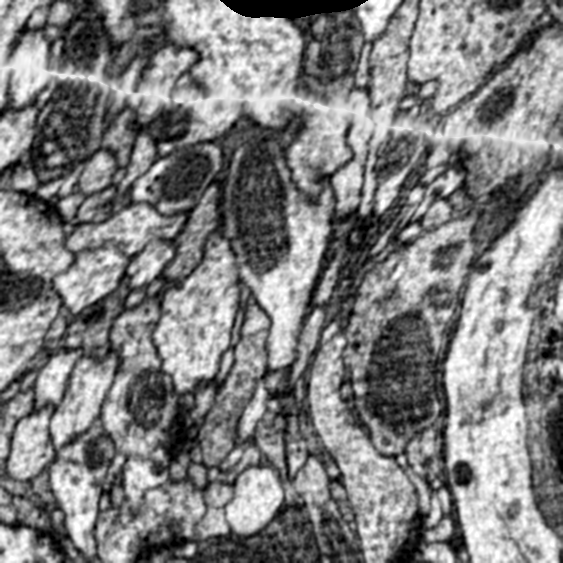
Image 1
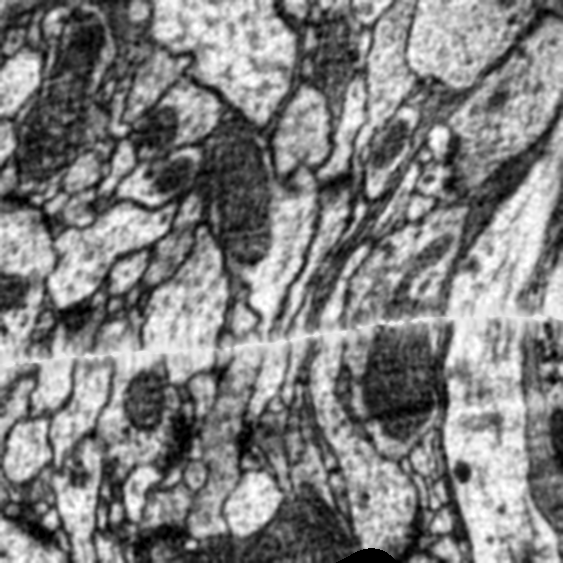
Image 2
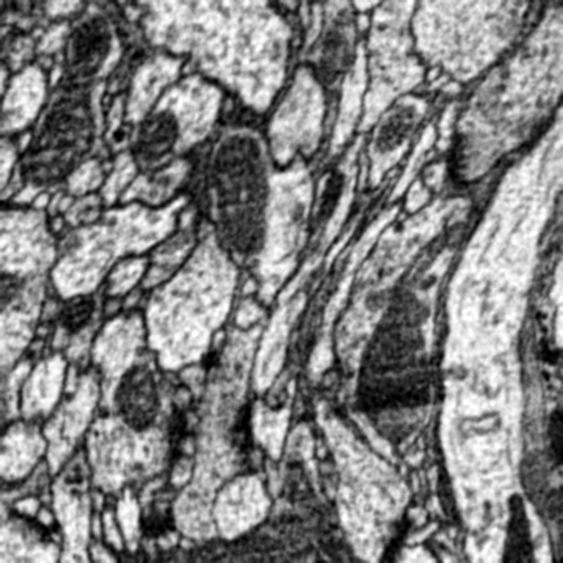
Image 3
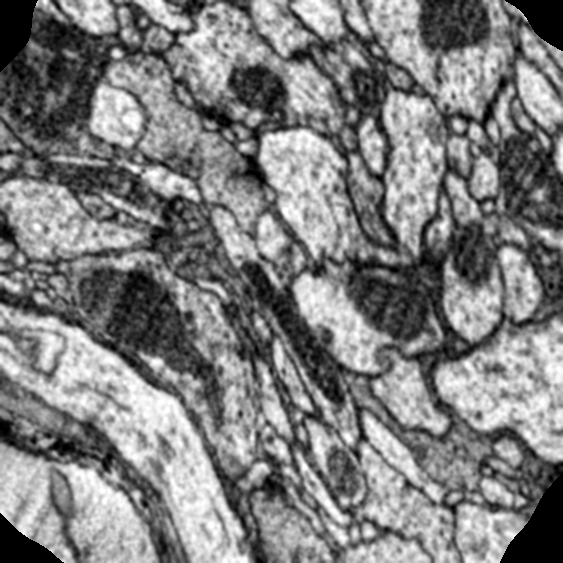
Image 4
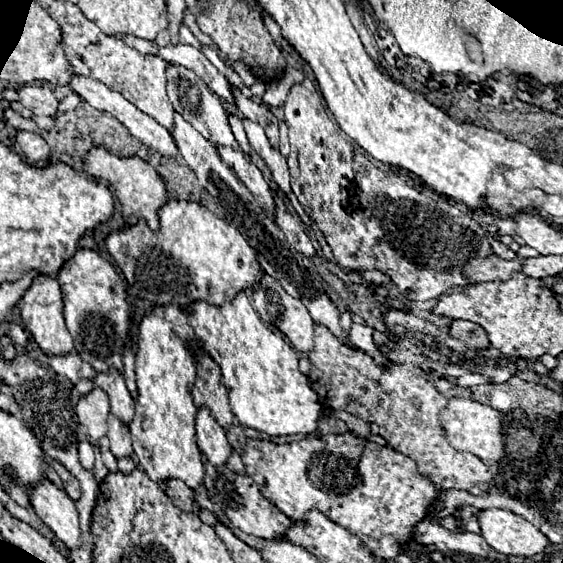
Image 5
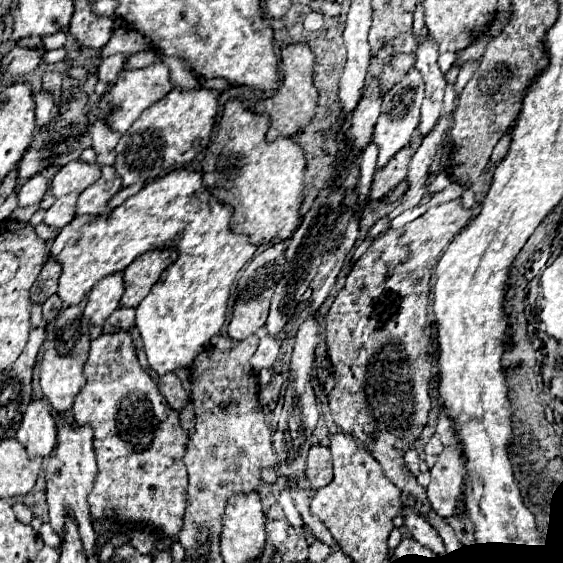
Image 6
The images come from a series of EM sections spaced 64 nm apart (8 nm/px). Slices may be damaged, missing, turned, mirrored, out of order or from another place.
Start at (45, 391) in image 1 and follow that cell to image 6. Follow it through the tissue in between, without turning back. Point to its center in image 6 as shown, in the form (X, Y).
(37, 432)

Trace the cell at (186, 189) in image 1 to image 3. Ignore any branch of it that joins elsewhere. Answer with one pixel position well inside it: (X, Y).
(154, 188)

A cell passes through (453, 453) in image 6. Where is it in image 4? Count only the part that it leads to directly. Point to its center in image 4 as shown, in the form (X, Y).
(16, 291)

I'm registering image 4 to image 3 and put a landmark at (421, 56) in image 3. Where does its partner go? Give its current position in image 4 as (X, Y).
(383, 527)

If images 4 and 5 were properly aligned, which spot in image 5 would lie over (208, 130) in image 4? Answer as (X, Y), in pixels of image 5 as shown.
(374, 423)

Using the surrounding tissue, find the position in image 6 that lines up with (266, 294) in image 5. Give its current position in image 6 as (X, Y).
(263, 274)

